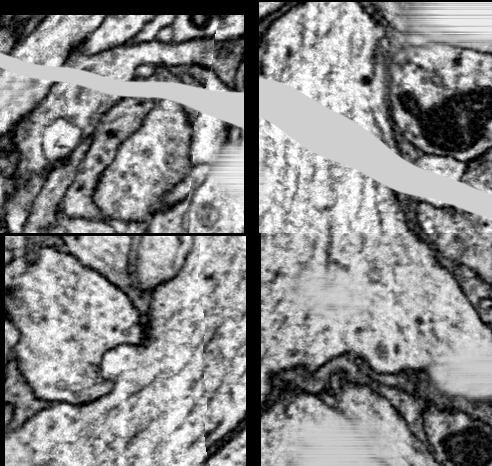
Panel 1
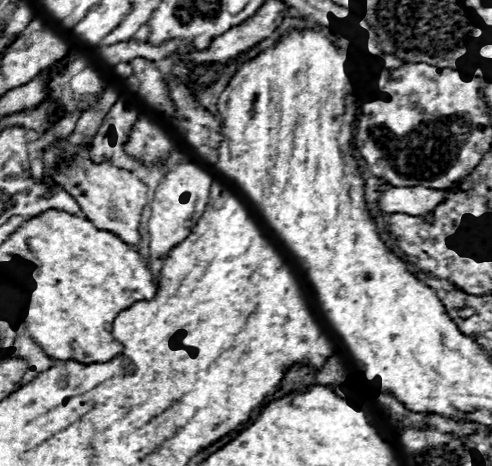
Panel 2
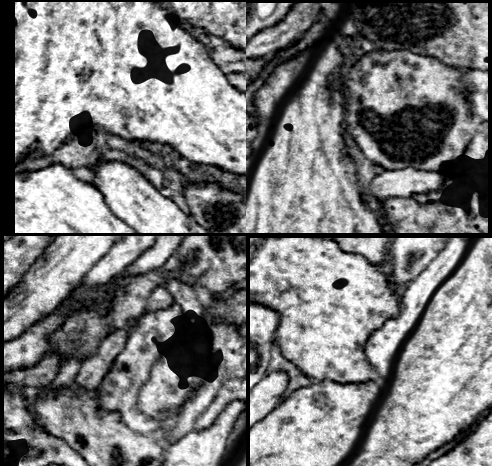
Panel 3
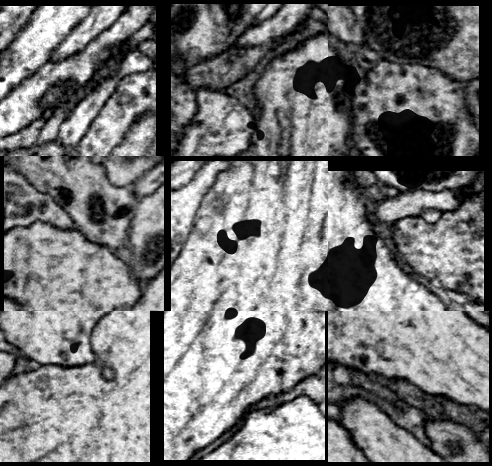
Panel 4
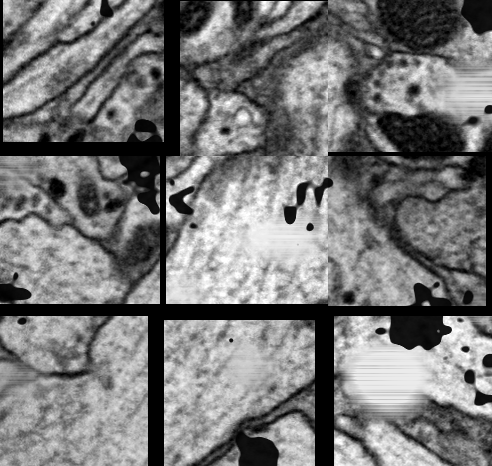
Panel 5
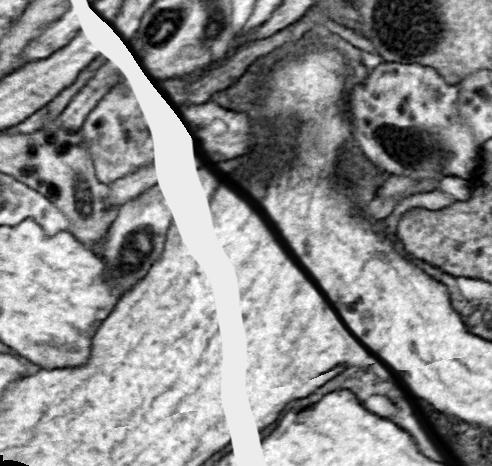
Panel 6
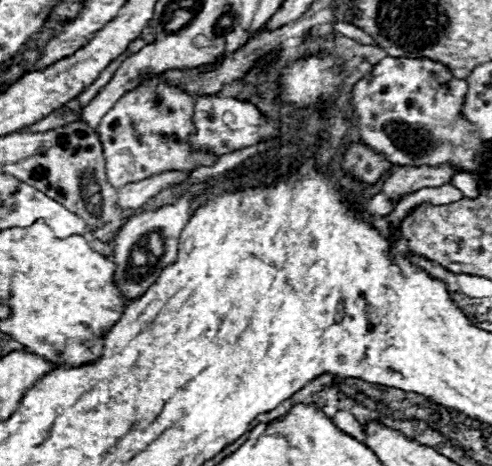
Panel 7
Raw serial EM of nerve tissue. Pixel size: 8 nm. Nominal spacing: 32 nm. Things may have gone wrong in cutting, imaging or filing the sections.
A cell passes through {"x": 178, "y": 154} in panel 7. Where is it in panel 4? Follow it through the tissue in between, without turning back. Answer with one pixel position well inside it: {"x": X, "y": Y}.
{"x": 147, "y": 92}

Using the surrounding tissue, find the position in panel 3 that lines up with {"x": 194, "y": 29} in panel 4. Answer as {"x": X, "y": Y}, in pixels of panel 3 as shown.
{"x": 204, "y": 268}

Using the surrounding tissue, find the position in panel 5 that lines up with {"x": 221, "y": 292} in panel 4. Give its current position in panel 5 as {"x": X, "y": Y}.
{"x": 216, "y": 280}

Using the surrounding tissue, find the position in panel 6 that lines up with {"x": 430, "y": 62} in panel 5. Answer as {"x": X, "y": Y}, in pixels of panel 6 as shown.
{"x": 420, "y": 72}

